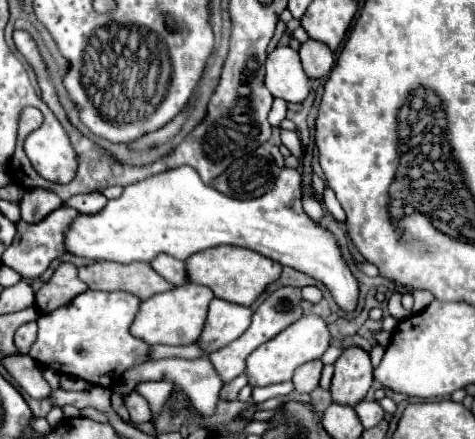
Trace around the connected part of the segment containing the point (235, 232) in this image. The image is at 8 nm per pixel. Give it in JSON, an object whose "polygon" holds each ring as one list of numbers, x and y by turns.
{"polygon":[[178,167,164,171,160,175,148,177,144,181,138,181,134,185,128,185,124,193,118,199,108,201,104,211,96,215,78,215,66,235,66,249,74,255,88,257,88,259,100,259,100,261,116,261,116,263,134,263,134,261,150,261,158,253,168,253,176,259,186,259,198,249,212,249,218,245,234,245,252,249,264,257,270,257,278,261,280,265,294,267,318,281,322,281,330,291,334,301,344,311,354,311,358,303,358,281,350,273,348,265,344,263,340,249,336,245,336,239,332,233,322,229,318,223,314,223,302,209,302,195,298,193,300,171,292,167,282,167,274,189,262,195,260,199,250,201,238,201,232,197,226,197,218,193,214,187,202,183,200,175,192,167]]}

